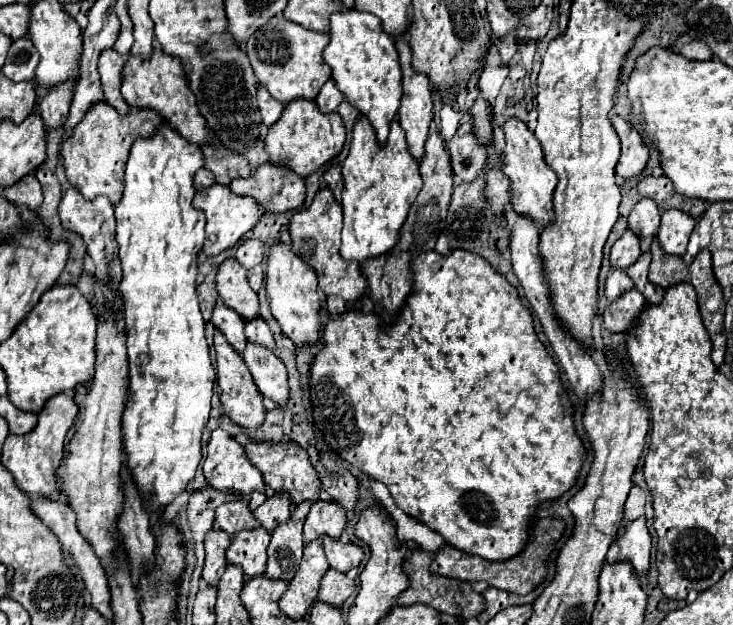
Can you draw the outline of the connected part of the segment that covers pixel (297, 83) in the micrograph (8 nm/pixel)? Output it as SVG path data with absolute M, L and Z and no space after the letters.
M273 17L267 25L259 27L253 33L253 37L245 45L245 53L251 61L251 67L259 83L271 93L273 99L287 105L295 99L313 101L319 95L315 103L323 113L331 113L339 107L339 103L343 101L343 95L335 87L335 81L331 79L329 65L323 61L323 49L327 47L327 37L329 37L327 33L309 31L283 17Z

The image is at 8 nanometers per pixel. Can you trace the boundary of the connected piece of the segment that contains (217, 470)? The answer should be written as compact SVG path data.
M215 429L211 433L209 445L207 445L207 457L203 461L203 475L207 479L207 483L217 489L217 491L225 491L225 493L239 493L239 495L251 495L253 491L265 493L265 481L263 475L259 473L259 469L255 469L251 465L251 461L245 455L243 445L239 445L227 431L223 429Z

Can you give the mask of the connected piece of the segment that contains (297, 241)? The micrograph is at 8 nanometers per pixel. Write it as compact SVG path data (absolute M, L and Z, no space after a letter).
M321 189L311 207L297 211L289 223L289 233L291 233L291 243L293 243L293 253L297 253L299 259L305 261L305 265L309 265L317 277L319 277L319 289L331 297L343 297L345 301L357 301L365 295L367 289L367 281L361 275L359 263L355 261L345 261L339 255L339 245L341 245L341 225L343 225L343 217L341 217L341 205L335 201L333 193L329 189Z

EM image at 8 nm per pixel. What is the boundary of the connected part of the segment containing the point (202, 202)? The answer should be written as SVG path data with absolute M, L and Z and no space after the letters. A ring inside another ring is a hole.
M219 183L197 191L195 199L193 199L193 207L201 209L207 217L207 225L205 225L207 237L205 237L205 243L203 243L203 253L207 257L215 257L221 251L233 247L247 231L251 231L259 223L259 209L257 209L255 199L235 195L235 193L231 193L229 187L219 185Z

